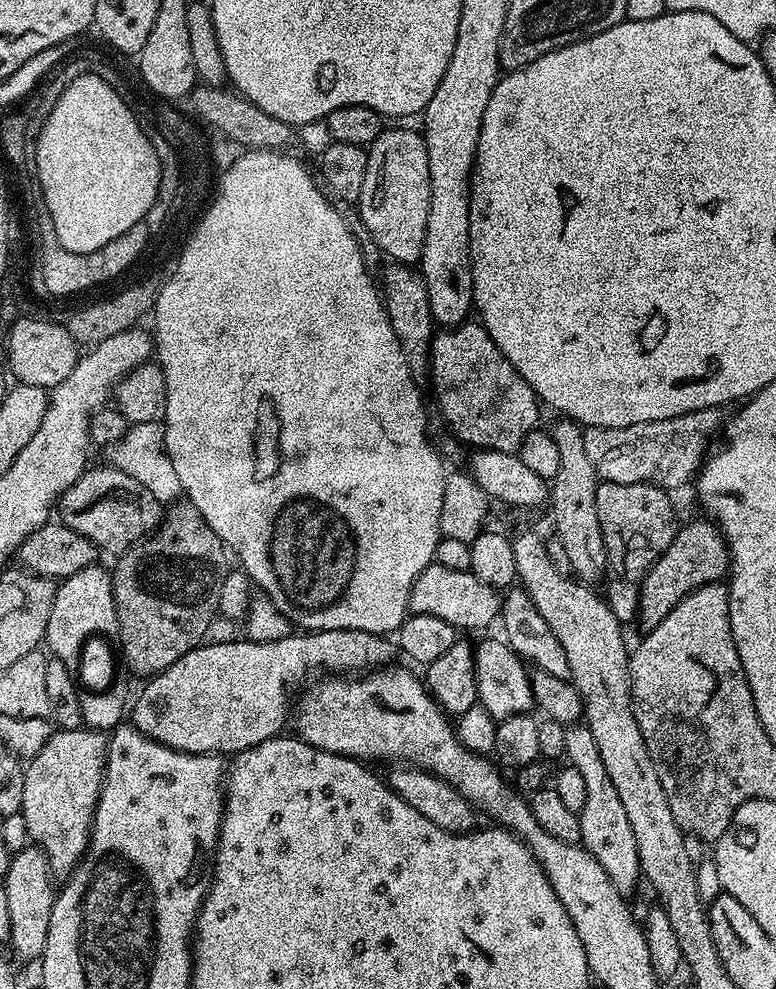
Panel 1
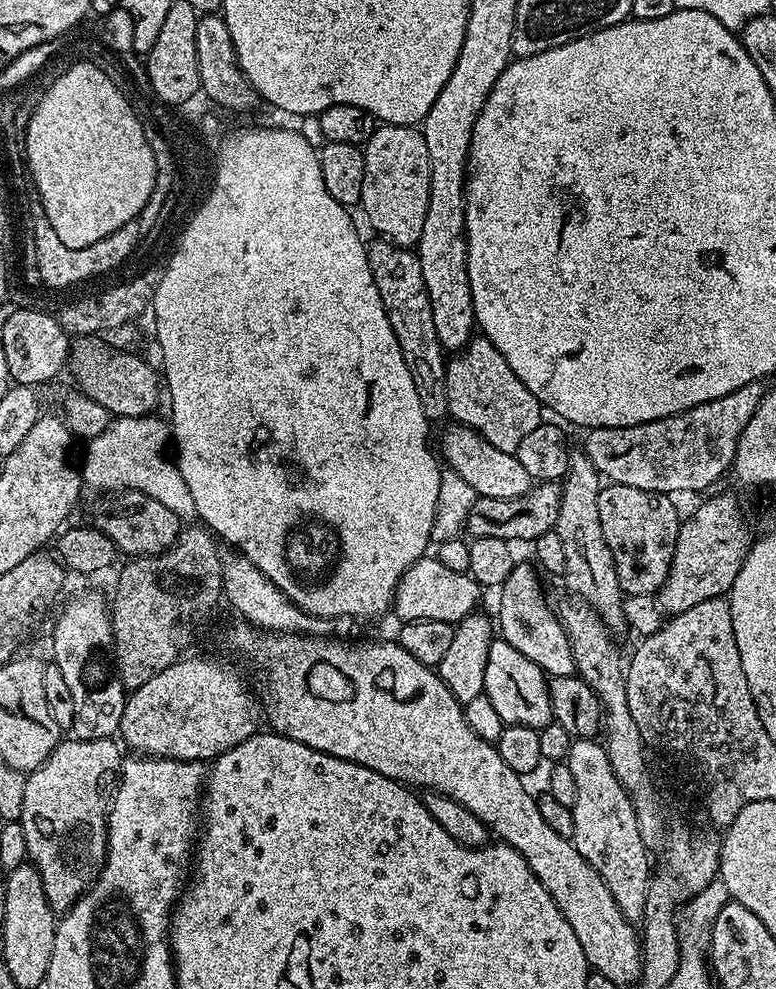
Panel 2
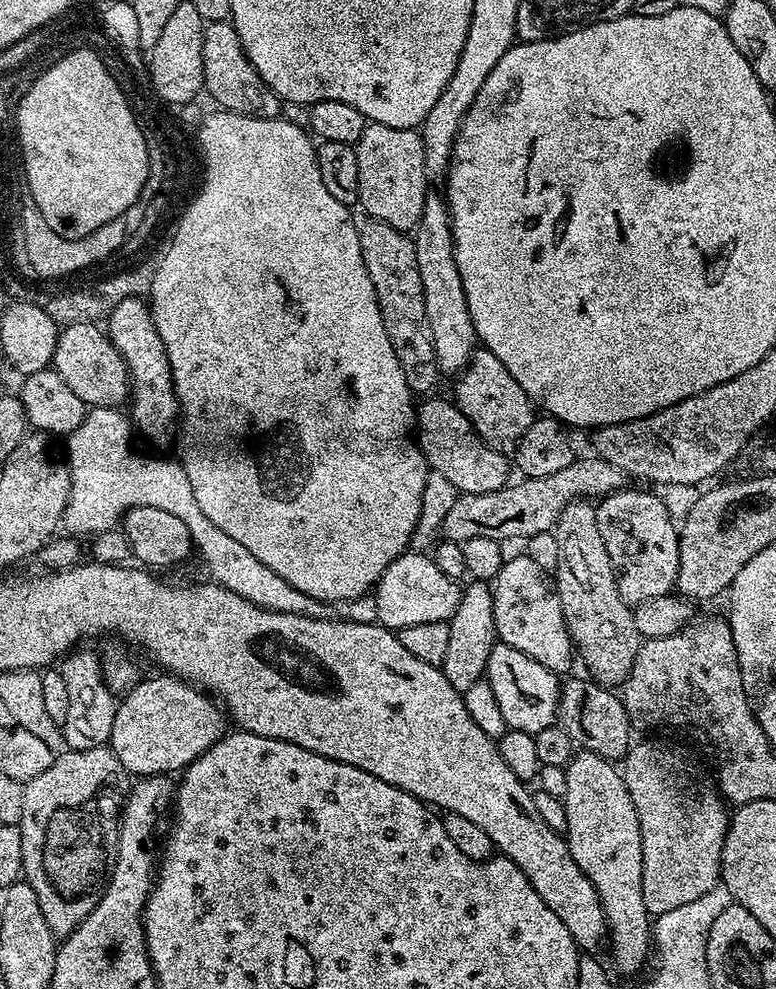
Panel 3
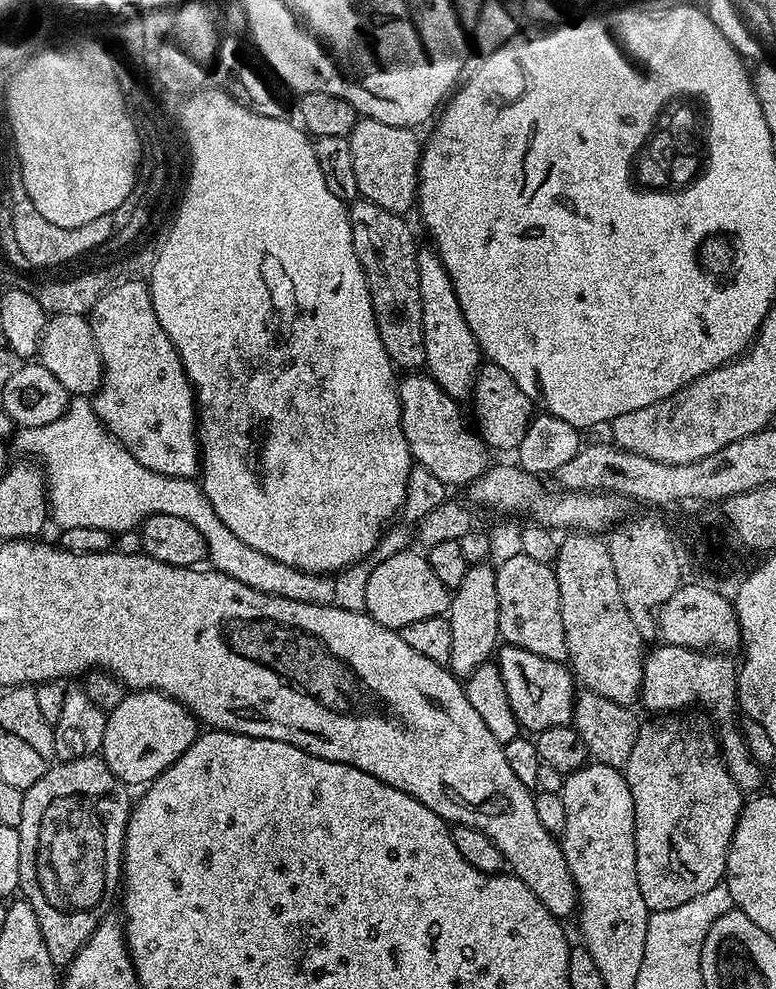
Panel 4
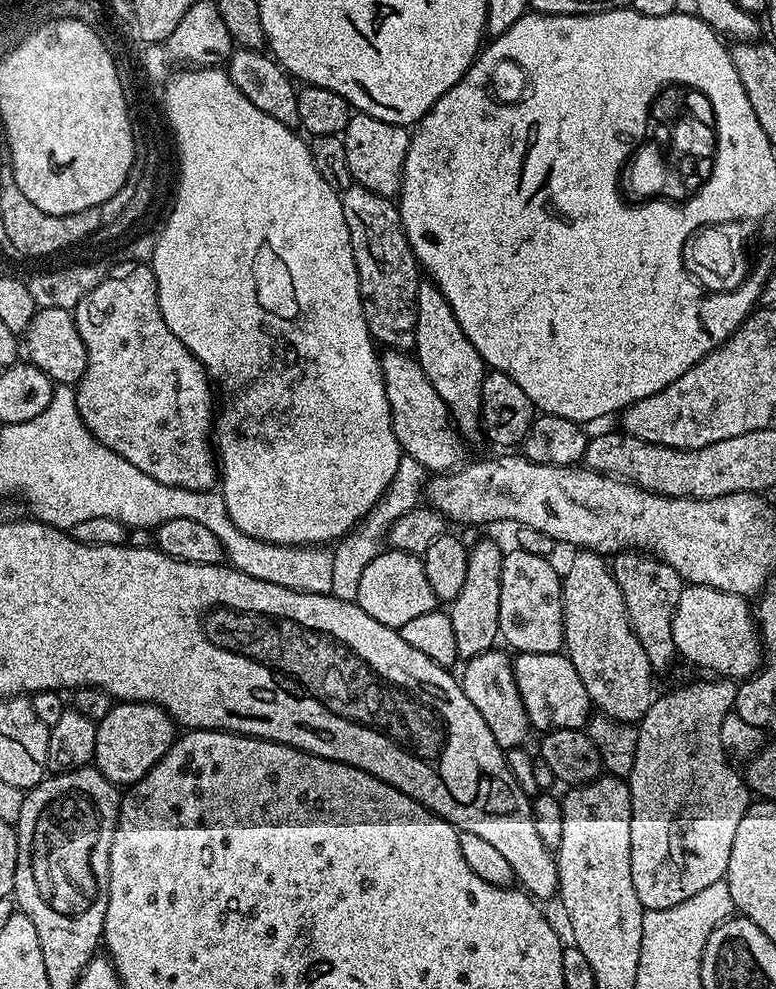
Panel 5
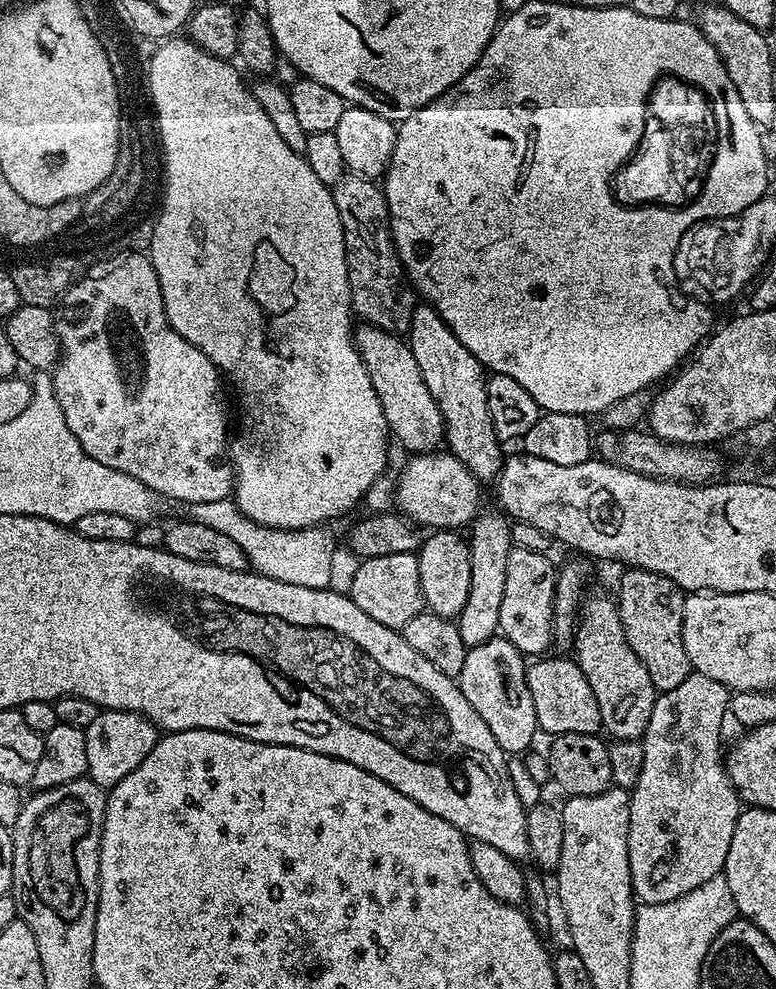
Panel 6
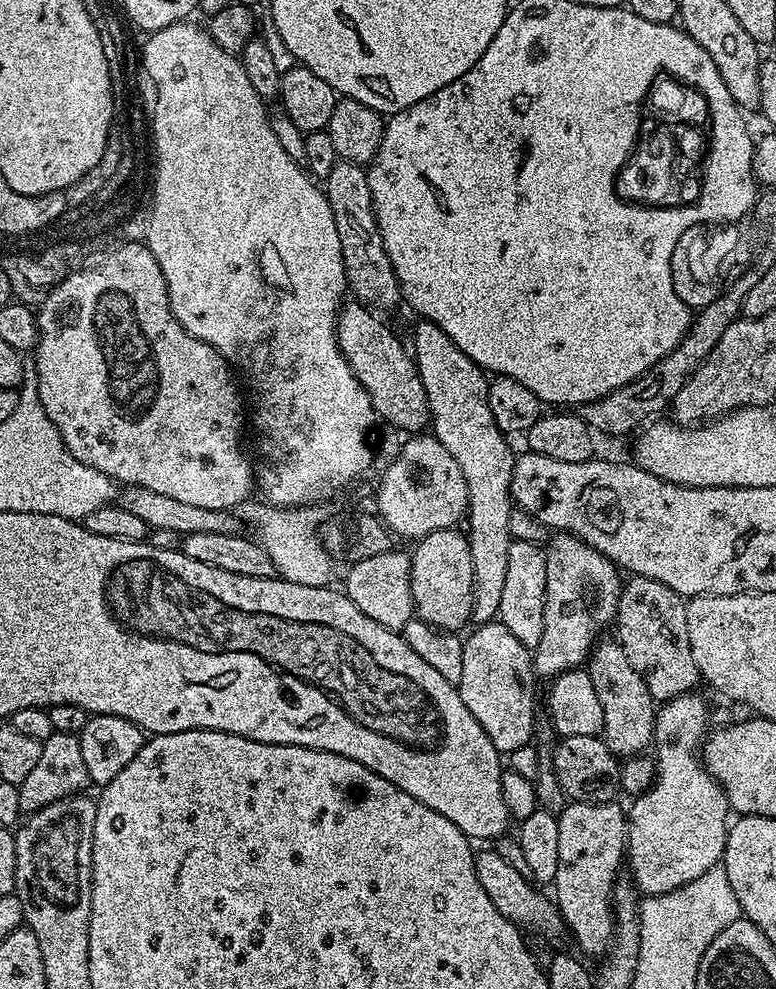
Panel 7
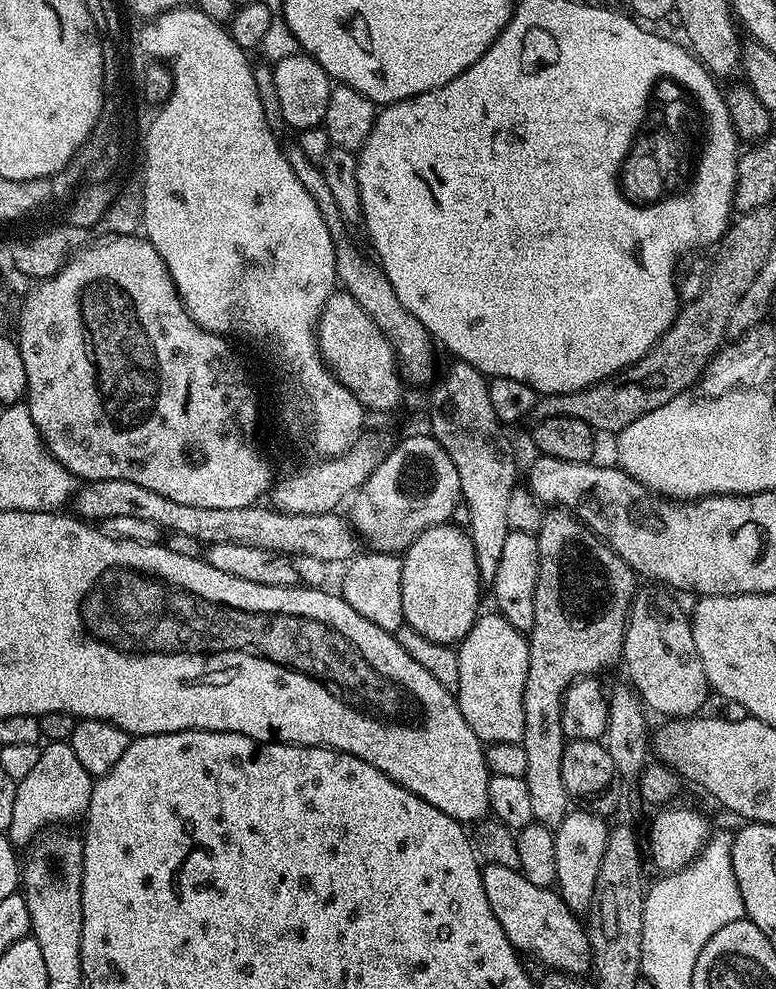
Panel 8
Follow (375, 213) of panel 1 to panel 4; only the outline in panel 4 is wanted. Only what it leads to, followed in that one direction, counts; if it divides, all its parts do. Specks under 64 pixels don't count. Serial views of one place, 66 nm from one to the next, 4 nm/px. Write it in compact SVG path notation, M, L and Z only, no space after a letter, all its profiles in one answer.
M367 118L357 119L354 130L347 138L350 154L354 157L354 175L358 178L358 190L363 199L399 214L407 213L407 208L417 203L422 140L416 135L411 128L386 126L386 122Z

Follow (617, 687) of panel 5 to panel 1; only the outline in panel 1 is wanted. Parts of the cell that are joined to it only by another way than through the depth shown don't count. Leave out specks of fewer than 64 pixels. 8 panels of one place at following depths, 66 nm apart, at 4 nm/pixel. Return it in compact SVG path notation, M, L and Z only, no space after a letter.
M567 418L557 419L557 424L550 428L555 445L558 446L559 465L558 474L550 482L550 505L556 511L555 539L562 542L566 554L570 557L575 579L589 585L595 585L595 580L605 579L604 571L609 571L608 551L602 538L602 526L598 522L598 506L596 505L596 485L598 477L594 466L590 466L590 457L586 454L584 445L584 428L574 420Z

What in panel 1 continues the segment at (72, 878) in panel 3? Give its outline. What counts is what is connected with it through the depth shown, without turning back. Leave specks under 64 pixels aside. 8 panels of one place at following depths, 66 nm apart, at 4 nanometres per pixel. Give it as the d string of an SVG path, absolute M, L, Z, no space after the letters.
M90 727L53 731L40 753L27 761L20 813L26 818L29 841L48 855L52 875L71 876L88 851L92 819L104 788L109 733Z

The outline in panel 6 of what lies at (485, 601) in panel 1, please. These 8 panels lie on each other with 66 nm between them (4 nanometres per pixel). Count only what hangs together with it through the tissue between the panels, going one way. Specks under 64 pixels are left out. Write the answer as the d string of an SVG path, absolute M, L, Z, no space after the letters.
M417 553L382 554L361 559L350 595L354 606L358 606L362 614L370 614L374 622L382 622L382 626L387 628L404 628L414 614L425 611L422 582L418 578Z

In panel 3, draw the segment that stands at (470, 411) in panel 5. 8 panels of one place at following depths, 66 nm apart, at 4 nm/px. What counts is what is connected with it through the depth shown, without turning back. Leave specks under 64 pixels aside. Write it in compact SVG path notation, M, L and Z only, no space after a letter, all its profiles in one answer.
M429 191L420 223L414 229L414 241L417 250L418 272L421 275L422 294L425 300L426 322L433 334L436 364L441 373L459 374L470 362L478 347L474 322L470 318L470 306L466 306L466 294L462 290L462 274L458 274L456 265L456 244L452 241L452 217L448 215L447 203L439 191Z

